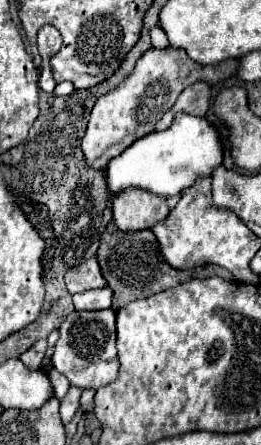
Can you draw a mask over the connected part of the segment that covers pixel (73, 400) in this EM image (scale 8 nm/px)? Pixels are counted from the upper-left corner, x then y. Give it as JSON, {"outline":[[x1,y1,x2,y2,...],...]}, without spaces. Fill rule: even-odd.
{"outline":[[70,386,68,392,66,392,66,396,60,400,60,416,62,416,64,424,68,424,72,420,72,416,74,416,74,412,78,410,78,406,80,406,80,402,78,402,80,394,82,394,82,388]]}

